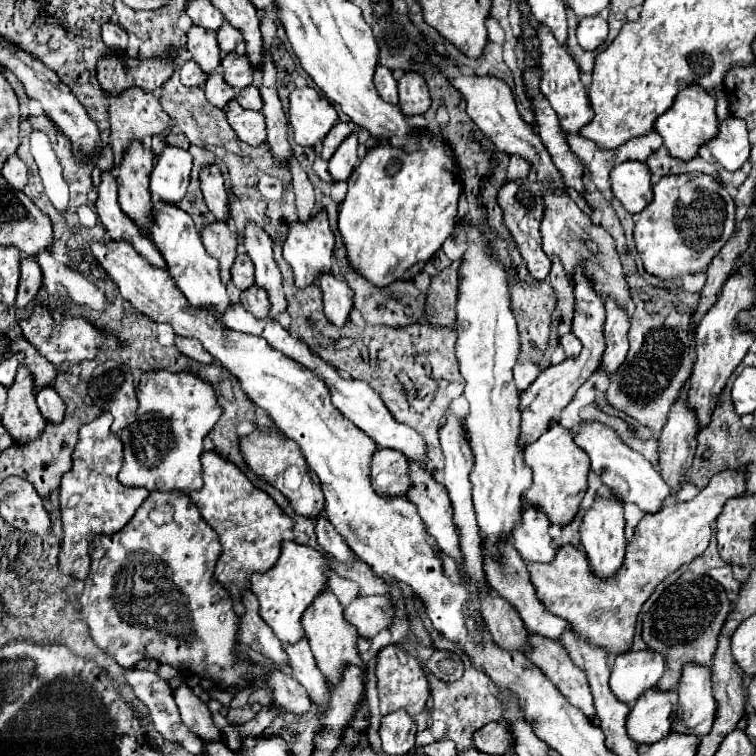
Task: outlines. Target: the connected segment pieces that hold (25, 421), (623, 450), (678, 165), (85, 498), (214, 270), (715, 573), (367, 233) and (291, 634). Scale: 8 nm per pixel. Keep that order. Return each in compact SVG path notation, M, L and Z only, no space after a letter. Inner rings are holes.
M20 363L12 387L8 389L6 409L2 411L2 425L14 435L16 443L30 443L42 435L46 419L38 411L34 397L32 371Z
M580 423L578 425L578 435L574 437L576 445L582 447L588 457L590 457L590 465L592 471L596 471L602 479L602 483L606 483L614 495L618 495L618 499L622 499L624 503L636 503L644 513L658 513L664 505L664 501L670 497L672 489L670 485L662 479L662 475L658 473L658 469L640 453L632 451L630 447L626 447L618 435L614 435L614 431L602 423Z
M660 147L648 161L646 165L650 167L654 179L664 177L664 175L680 175L680 173L696 173L702 171L706 175L712 175L714 179L718 179L718 169L714 163L708 163L700 157L694 157L690 161L678 161L674 157L668 155L668 151L664 147Z
M106 411L92 423L84 425L80 429L80 441L74 447L72 455L72 469L62 475L60 483L60 513L62 513L62 545L58 553L60 573L84 581L90 571L90 557L88 557L88 545L96 535L112 535L120 527L124 527L136 509L142 505L142 501L148 497L150 491L138 489L138 487L122 487L116 479L118 471L124 463L122 453L122 441L118 435L110 431L112 415ZM70 495L80 495L80 501L76 507L66 507L66 501Z
M154 203L154 227L150 229L150 239L152 243L160 249L162 257L166 259L168 271L178 279L178 287L188 299L188 303L196 309L208 309L216 307L218 313L224 313L232 301L226 293L226 285L222 285L220 275L218 275L218 261L210 257L202 245L200 231L194 227L194 221L188 213L178 209L176 205L170 207L166 203Z
M726 565L726 567L720 567L720 569L710 569L708 575L710 575L714 581L718 581L724 589L732 589L734 593L740 591L740 583L732 577L732 571L730 571L728 565Z
M420 131L420 145L422 151L416 153L378 145L354 169L358 161L358 139L354 133L328 161L330 177L348 181L348 195L338 209L338 229L348 249L350 265L376 287L388 287L404 279L412 265L428 261L456 225L460 183L454 179L452 167L458 165L446 155L442 145L430 139L430 133Z
M284 541L282 543L282 553L276 565L266 571L252 575L252 593L258 597L260 603L260 615L262 619L272 627L272 631L278 635L280 641L284 643L298 643L304 637L302 631L302 613L310 607L310 603L326 589L328 585L328 557L306 547L298 545L294 541Z

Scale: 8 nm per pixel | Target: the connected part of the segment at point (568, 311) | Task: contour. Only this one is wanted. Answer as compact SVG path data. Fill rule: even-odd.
M552 255L550 261L552 261L550 285L554 287L554 291L558 295L556 307L562 313L562 321L570 325L572 323L572 313L574 313L574 283L572 283L570 275L566 273L566 269L562 267L562 263L560 263L560 259L556 255Z

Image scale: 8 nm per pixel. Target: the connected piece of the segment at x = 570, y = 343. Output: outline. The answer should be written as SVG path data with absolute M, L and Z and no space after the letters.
M572 333L562 335L562 337L560 337L560 345L564 347L564 351L566 351L566 355L568 355L568 357L578 355L578 353L582 351L582 343L580 343L580 341L578 341L578 337L574 337Z

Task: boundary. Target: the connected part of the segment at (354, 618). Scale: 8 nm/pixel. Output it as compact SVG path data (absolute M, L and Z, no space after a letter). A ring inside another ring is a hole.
M390 595L358 597L344 609L346 619L356 627L360 637L372 639L394 621L394 601Z

